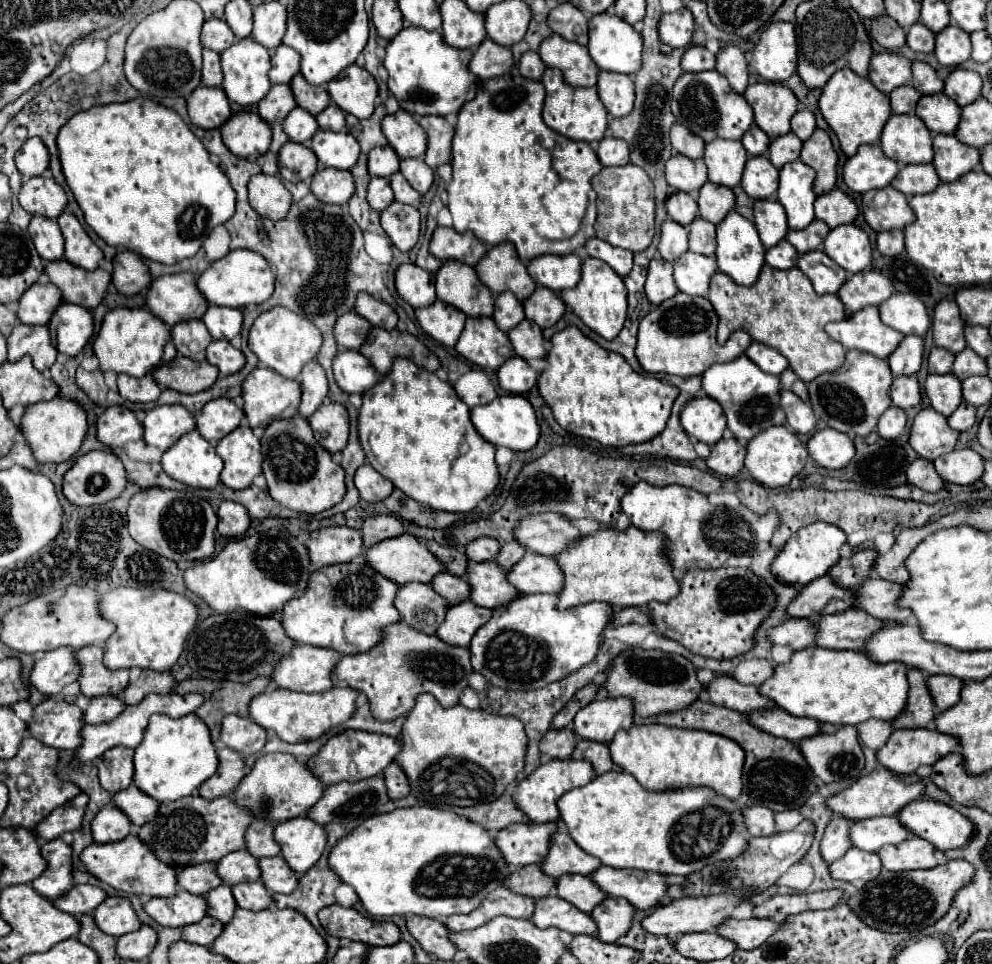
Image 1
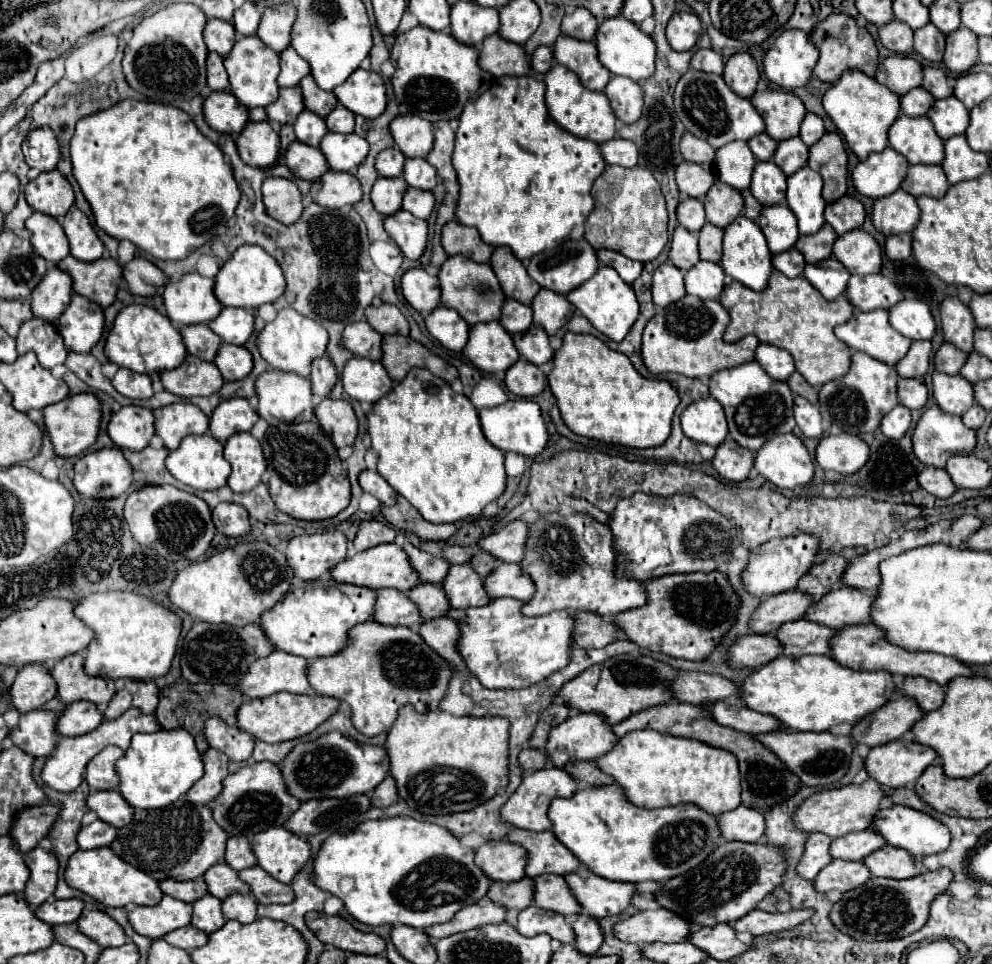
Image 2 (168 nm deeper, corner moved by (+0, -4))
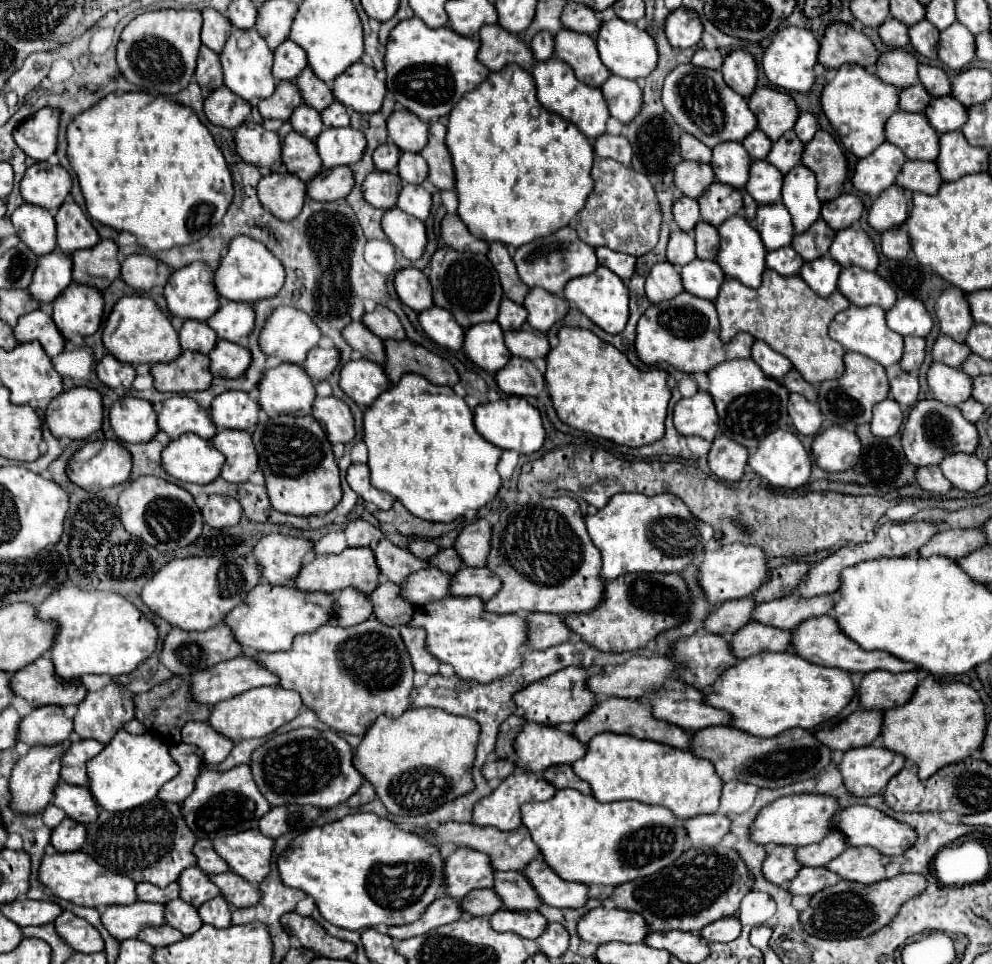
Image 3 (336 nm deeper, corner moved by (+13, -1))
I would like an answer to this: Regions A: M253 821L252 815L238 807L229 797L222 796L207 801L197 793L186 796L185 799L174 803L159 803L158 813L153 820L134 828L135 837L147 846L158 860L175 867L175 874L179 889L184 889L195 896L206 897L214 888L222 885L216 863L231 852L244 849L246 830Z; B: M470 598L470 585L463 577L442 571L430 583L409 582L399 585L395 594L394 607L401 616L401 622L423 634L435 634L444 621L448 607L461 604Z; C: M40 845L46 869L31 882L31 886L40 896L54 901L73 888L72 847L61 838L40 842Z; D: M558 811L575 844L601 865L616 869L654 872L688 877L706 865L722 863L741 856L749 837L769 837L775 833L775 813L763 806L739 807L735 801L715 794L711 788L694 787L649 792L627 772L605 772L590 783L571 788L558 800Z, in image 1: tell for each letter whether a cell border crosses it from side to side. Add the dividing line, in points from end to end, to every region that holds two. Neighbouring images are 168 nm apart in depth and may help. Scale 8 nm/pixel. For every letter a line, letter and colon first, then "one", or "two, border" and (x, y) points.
A: two, border (215, 863), (205, 861), (193, 865), (179, 866), (175, 869)
B: two, border (428, 583), (438, 594), (448, 606)
C: one
D: two, border (741, 807), (740, 810), (745, 829), (749, 836)

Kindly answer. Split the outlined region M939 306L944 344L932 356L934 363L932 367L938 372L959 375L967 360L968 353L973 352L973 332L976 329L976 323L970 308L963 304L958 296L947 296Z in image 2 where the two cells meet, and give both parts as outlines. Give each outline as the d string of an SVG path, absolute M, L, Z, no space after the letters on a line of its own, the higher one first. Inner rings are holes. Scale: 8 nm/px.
M947 296L939 306L944 343L965 353L973 352L976 323L968 305L963 304L958 296Z
M944 343L932 356L935 371L959 375L962 366L966 362L968 353L958 350L954 345Z

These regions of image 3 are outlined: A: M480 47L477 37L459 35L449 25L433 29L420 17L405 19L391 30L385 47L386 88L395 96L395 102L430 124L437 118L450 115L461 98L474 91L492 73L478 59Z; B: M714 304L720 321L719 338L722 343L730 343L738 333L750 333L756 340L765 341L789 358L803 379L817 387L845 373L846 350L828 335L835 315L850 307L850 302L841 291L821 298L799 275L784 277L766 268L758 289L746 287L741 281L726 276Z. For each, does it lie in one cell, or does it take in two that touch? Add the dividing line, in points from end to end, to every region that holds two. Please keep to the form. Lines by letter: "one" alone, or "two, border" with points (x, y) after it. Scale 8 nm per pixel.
A: one
B: one

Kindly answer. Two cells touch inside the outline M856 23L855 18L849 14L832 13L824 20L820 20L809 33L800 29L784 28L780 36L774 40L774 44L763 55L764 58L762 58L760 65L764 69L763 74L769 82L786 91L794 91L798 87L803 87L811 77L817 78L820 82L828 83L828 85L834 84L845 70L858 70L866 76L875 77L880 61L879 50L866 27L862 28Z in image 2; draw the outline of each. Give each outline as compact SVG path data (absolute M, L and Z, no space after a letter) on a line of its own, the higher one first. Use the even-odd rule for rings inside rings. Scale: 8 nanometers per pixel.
M832 13L820 20L809 31L809 38L818 49L819 58L813 68L813 78L820 82L834 84L845 70L858 70L866 76L875 77L880 61L879 50L868 30L858 26L854 17L849 14Z
M783 29L764 53L761 67L769 82L786 91L803 87L813 77L819 52L809 33L800 29Z

